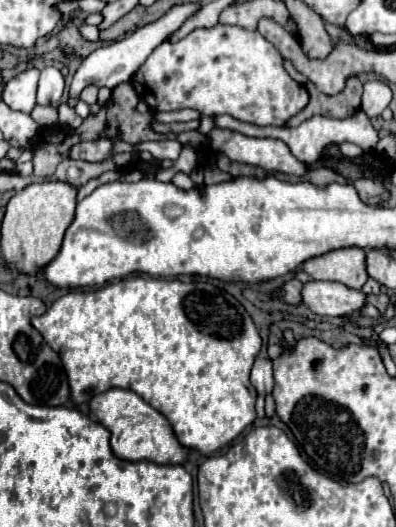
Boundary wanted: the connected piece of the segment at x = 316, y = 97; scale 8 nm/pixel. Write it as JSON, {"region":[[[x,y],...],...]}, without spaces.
{"region":[[[349,78],[347,88],[337,96],[327,96],[327,94],[319,92],[315,86],[307,86],[307,90],[311,96],[309,104],[305,106],[303,112],[299,112],[295,118],[291,118],[287,122],[287,126],[299,126],[301,122],[305,122],[317,114],[323,114],[329,118],[347,118],[347,116],[353,116],[361,106],[363,86],[361,86],[359,78]]]}

